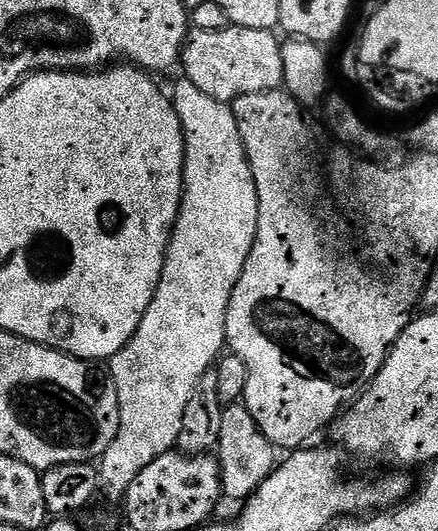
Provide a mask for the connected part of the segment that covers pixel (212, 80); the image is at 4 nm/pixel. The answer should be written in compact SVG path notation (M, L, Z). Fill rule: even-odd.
M232 25L215 33L193 31L181 49L180 70L185 70L182 71L184 78L189 79L191 85L203 89L207 97L215 97L228 104L251 93L276 91L284 84L285 78L282 40L275 36L273 31L243 29Z

